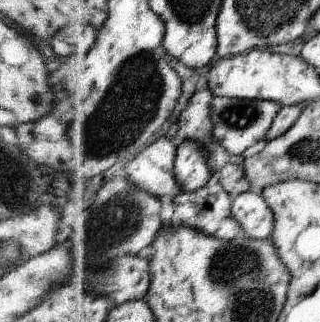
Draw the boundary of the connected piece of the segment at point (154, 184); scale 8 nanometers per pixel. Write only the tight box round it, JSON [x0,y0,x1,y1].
[124,137,182,199]

